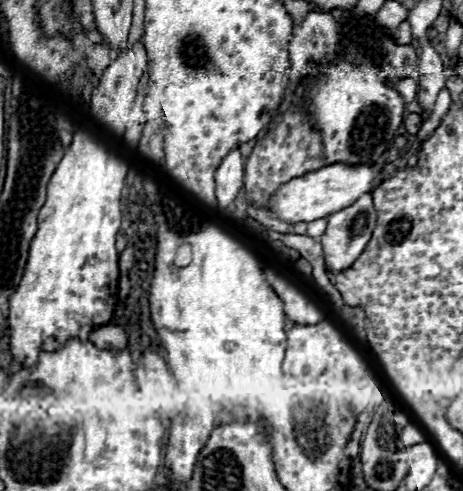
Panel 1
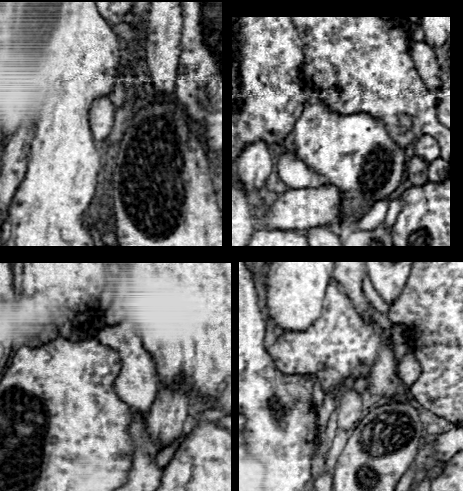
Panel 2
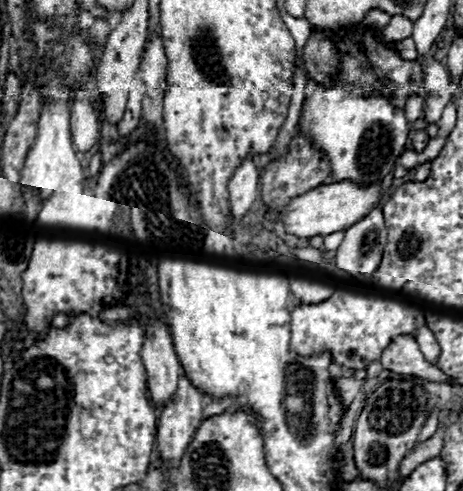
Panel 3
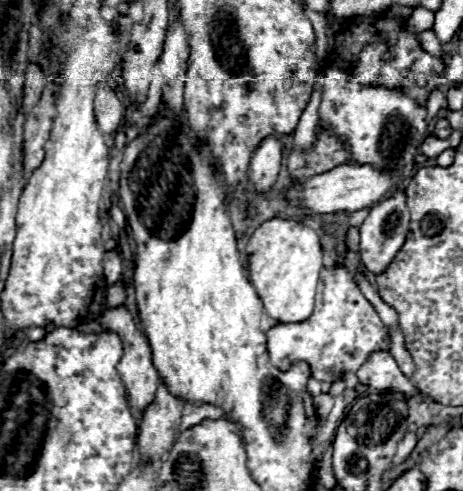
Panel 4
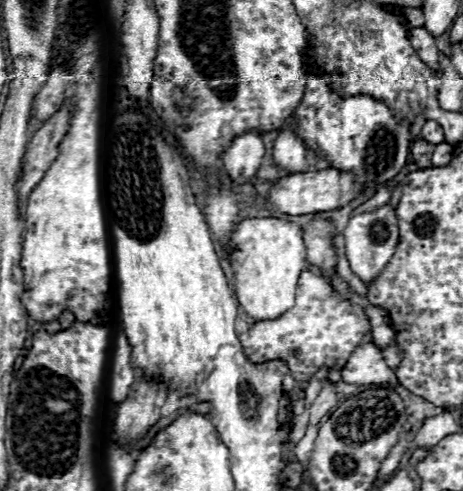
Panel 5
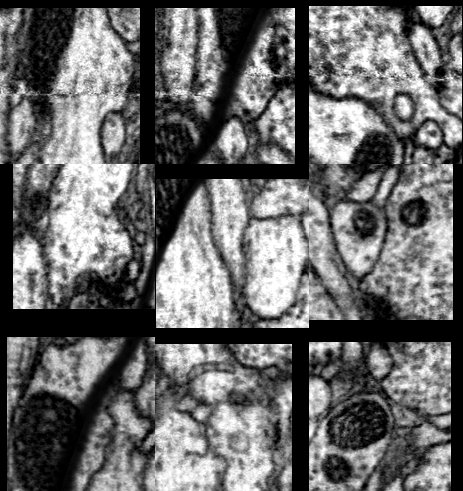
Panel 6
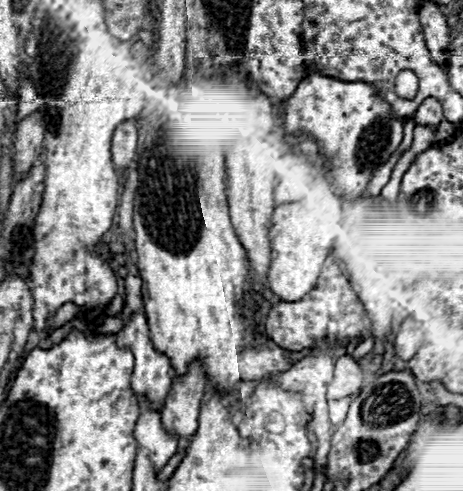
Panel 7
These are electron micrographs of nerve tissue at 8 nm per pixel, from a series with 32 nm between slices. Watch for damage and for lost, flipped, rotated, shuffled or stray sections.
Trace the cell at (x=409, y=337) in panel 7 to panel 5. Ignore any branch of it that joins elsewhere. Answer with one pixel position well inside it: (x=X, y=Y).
(x=393, y=356)

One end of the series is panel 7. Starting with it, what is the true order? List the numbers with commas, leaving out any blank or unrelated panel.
7, 6, 2, 5, 4, 3, 1

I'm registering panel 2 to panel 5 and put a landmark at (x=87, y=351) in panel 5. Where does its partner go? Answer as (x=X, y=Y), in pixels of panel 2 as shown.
(x=63, y=370)

